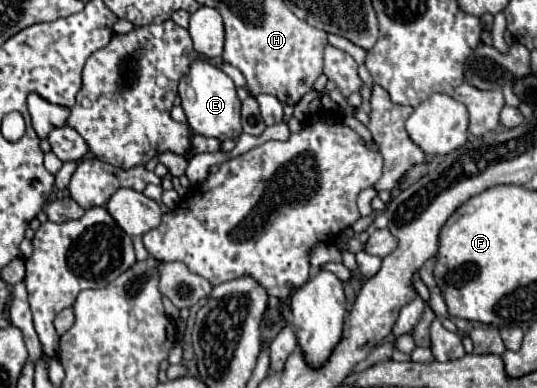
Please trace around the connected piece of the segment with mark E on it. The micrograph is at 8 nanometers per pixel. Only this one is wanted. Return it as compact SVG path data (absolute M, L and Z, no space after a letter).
M197 59L191 65L191 71L181 79L179 83L179 97L181 97L181 107L187 115L189 127L203 137L215 137L215 139L237 139L241 131L241 101L237 99L235 85L231 77L227 77L221 69L209 65L203 59Z

